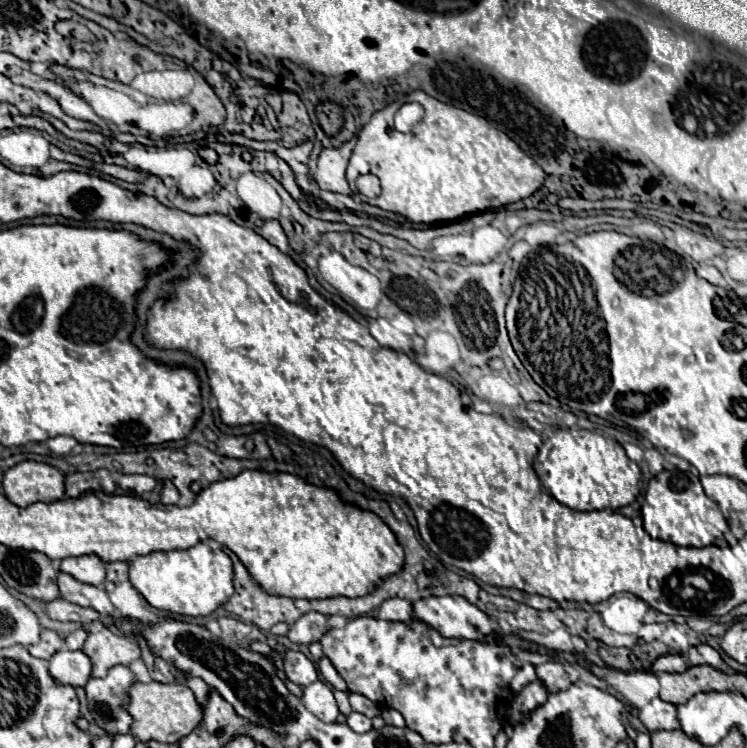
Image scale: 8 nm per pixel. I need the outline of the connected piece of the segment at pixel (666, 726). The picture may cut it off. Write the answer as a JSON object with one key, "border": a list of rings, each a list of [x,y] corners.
{"border":[[[654,698],[644,708],[640,708],[638,718],[646,726],[648,732],[656,732],[656,730],[676,730],[678,728],[676,706],[670,704],[670,702],[664,702],[660,698]]]}

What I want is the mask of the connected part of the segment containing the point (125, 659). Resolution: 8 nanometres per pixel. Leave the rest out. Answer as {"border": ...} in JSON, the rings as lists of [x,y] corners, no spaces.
{"border":[[[106,626],[88,634],[82,652],[92,660],[94,678],[104,678],[108,668],[116,664],[128,666],[140,658],[140,646],[136,640],[118,634]]]}

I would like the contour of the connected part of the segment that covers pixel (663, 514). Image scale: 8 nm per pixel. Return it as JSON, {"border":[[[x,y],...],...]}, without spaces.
{"border":[[[662,470],[650,480],[641,514],[643,527],[653,539],[672,542],[676,546],[704,548],[718,544],[728,530],[718,504],[704,494],[698,476],[680,470]]]}

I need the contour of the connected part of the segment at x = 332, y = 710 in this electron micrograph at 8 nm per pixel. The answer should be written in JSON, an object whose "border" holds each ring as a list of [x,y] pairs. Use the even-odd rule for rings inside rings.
{"border":[[[318,680],[318,682],[304,688],[302,702],[322,722],[334,722],[336,716],[340,714],[332,690],[322,680]]]}

